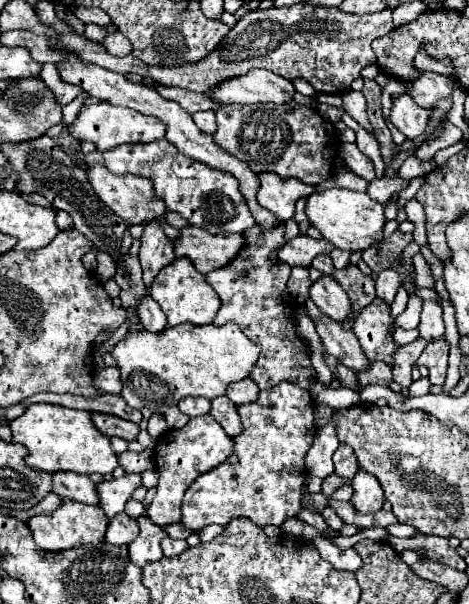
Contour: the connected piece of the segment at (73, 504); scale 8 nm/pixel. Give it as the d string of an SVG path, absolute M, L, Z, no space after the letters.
M61 501L61 505L57 507L57 511L49 513L49 515L35 515L29 519L29 529L33 533L33 539L37 543L39 549L43 551L63 551L63 549L71 549L77 545L97 545L99 541L103 541L105 537L105 529L107 529L107 517L105 513L99 509L99 505L85 505L79 501Z

